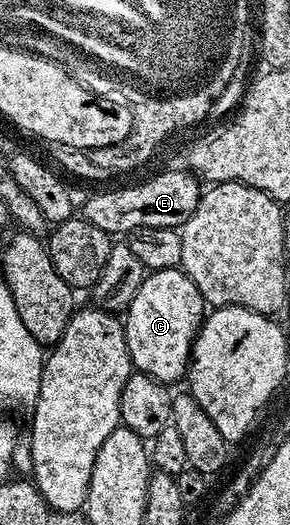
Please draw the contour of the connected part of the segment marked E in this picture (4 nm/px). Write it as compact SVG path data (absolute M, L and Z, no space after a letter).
M189 171L182 172L162 172L159 176L154 176L151 180L146 180L143 184L130 184L127 188L110 188L107 192L90 194L87 202L80 208L81 215L92 226L100 226L100 230L111 234L123 232L129 234L135 232L137 228L147 228L148 226L164 226L165 228L181 229L182 225L188 222L188 218L194 216L194 211L198 201L202 199L203 189L200 185L199 177Z

